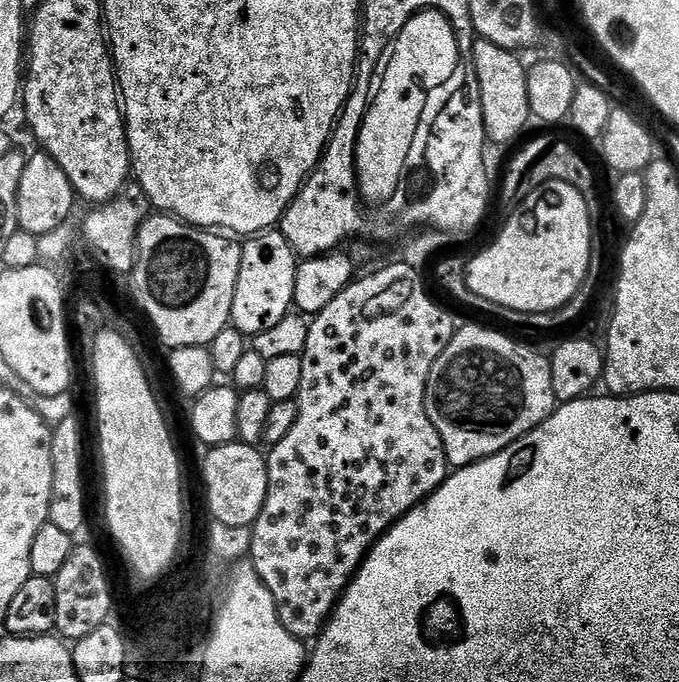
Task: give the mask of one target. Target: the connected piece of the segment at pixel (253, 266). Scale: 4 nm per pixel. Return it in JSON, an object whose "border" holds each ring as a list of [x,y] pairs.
{"border":[[[278,230],[259,233],[243,241],[242,262],[238,270],[238,286],[234,290],[231,327],[245,338],[253,338],[271,330],[293,311],[295,274],[298,257],[290,242]]]}

